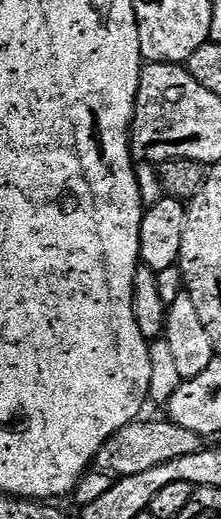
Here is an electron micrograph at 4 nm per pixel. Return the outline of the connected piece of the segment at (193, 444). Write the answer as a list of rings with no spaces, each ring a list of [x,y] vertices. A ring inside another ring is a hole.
[[[161,420],[161,422],[131,422],[126,428],[114,432],[110,440],[98,452],[94,463],[95,469],[105,470],[116,478],[138,476],[138,472],[150,472],[150,468],[158,468],[158,464],[166,464],[170,460],[178,460],[178,456],[190,456],[202,449],[201,435],[190,432],[178,424]]]

